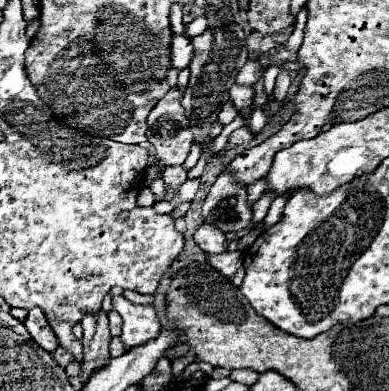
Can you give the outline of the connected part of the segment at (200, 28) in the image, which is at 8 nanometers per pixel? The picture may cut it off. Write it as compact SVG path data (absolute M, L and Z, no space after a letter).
M199 16L199 18L195 18L195 20L187 26L187 36L189 36L189 38L199 36L199 32L205 32L205 28L207 28L207 18L205 18L205 16Z

